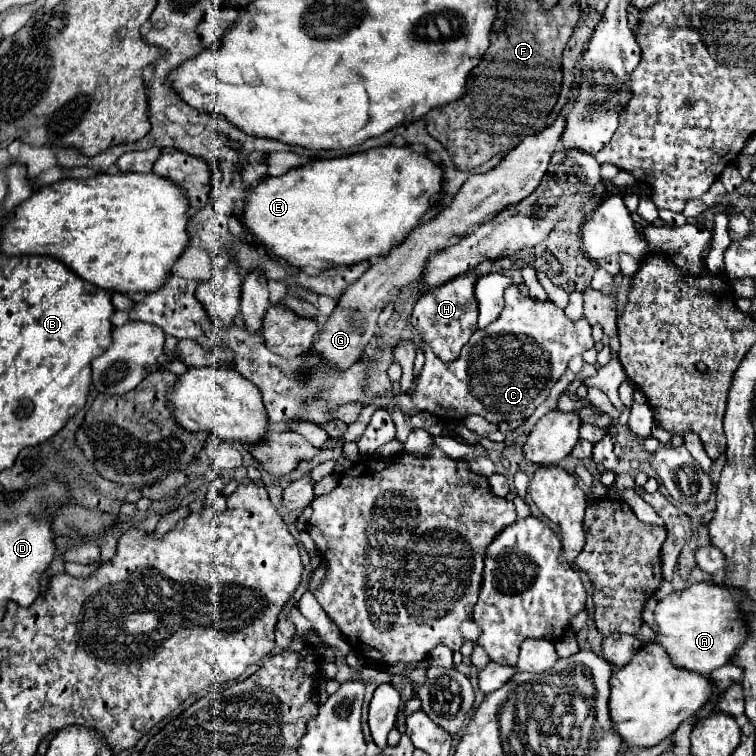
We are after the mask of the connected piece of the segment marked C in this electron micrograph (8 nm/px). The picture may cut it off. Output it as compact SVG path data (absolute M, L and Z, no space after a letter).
M510 285L506 289L504 299L506 299L506 305L502 315L494 323L490 323L486 329L474 331L470 341L462 347L462 353L456 361L442 362L429 345L423 344L425 362L416 379L416 389L414 393L410 393L410 399L416 411L430 413L440 421L464 419L468 415L482 415L486 421L494 425L502 421L524 423L536 411L536 407L544 403L552 385L568 369L568 361L594 347L590 323L584 317L578 321L572 321L554 303L548 303L548 301L542 303L542 301L524 297L516 285Z

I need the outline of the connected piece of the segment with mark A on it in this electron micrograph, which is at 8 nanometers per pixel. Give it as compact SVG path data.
M694 583L680 593L670 593L668 597L660 599L654 609L654 621L656 621L656 643L660 643L670 661L688 671L696 671L700 675L710 675L714 669L726 665L736 647L744 641L744 621L740 619L740 591L728 591L728 587L720 587L714 583Z

